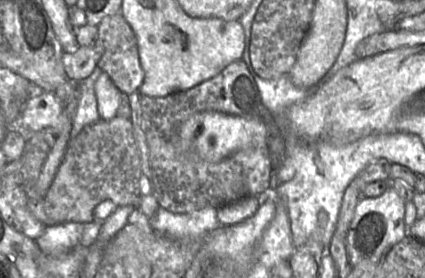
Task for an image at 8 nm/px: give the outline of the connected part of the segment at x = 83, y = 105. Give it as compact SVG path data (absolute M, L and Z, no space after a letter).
M97 66L88 77L78 82L78 99L70 138L74 138L85 125L100 119L94 84L103 72L104 71Z

